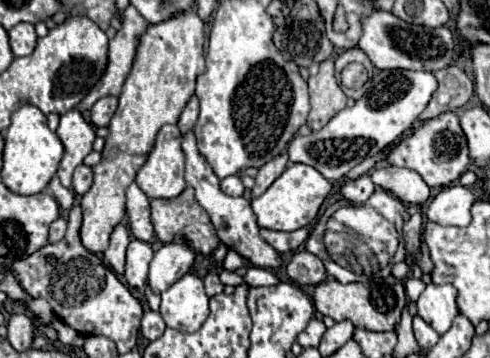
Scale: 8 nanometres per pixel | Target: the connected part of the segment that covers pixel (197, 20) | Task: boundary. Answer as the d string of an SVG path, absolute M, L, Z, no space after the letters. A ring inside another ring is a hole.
M196 4L188 10L172 14L168 20L148 24L146 32L138 38L136 58L130 74L126 76L120 104L110 120L110 134L102 150L102 162L94 166L94 186L82 196L80 206L84 222L80 228L80 240L86 250L100 254L108 246L108 238L116 224L126 214L126 188L134 182L138 166L146 162L150 146L154 146L154 134L164 124L176 124L182 108L194 94L196 78L206 70L204 66L204 20L196 14Z

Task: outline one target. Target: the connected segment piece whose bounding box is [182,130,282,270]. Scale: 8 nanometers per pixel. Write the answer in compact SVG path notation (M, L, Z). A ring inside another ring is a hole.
M188 130L186 134L182 134L182 150L184 150L184 156L186 156L186 170L184 170L184 180L194 188L194 196L198 200L198 204L208 212L212 224L214 224L214 230L218 234L218 238L234 252L238 252L242 258L246 258L250 264L258 266L258 268L272 268L276 270L280 264L282 264L282 258L280 254L260 238L258 234L258 224L256 224L256 218L254 218L254 212L252 212L252 206L250 202L240 196L240 198L234 198L234 196L228 196L220 190L220 178L210 170L210 164L206 162L206 158L202 158L202 154L198 152L196 148L196 138L194 138L194 132Z

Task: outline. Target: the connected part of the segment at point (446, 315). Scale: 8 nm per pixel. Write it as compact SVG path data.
M428 284L418 298L418 316L424 318L438 334L450 330L454 316L458 314L456 306L458 290L452 284Z

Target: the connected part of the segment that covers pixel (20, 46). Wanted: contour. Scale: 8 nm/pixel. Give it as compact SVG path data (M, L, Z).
M16 24L10 32L10 48L14 56L28 56L34 46L36 46L36 32L34 32L34 24Z

